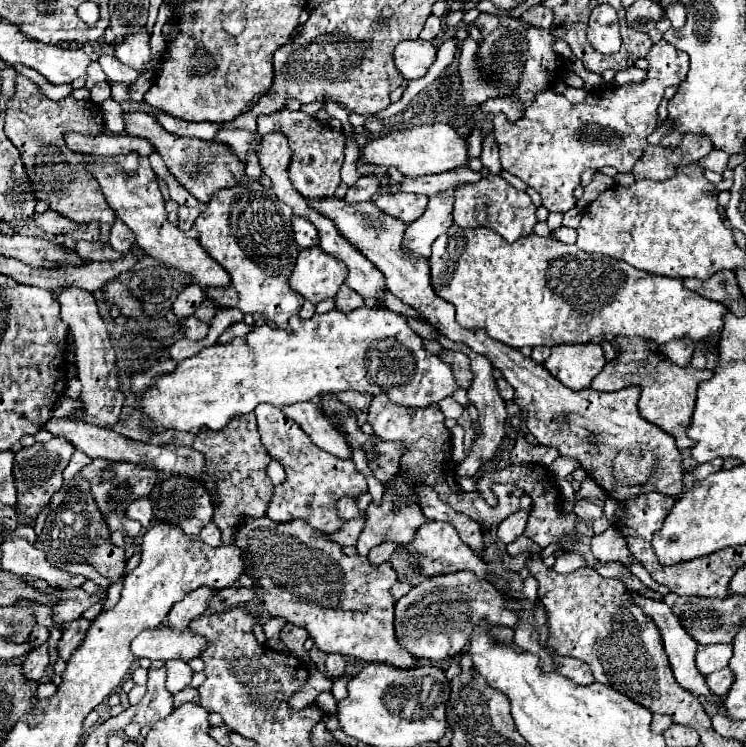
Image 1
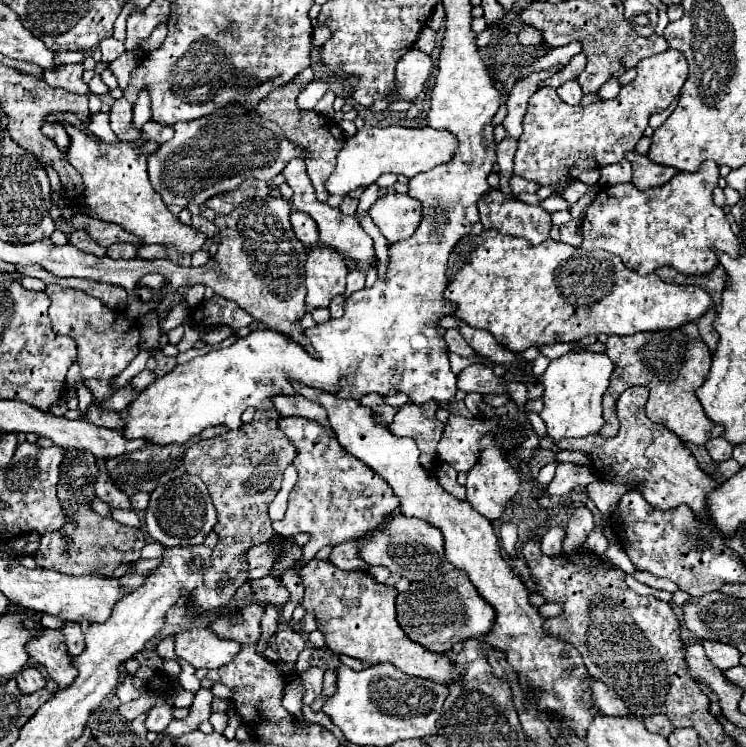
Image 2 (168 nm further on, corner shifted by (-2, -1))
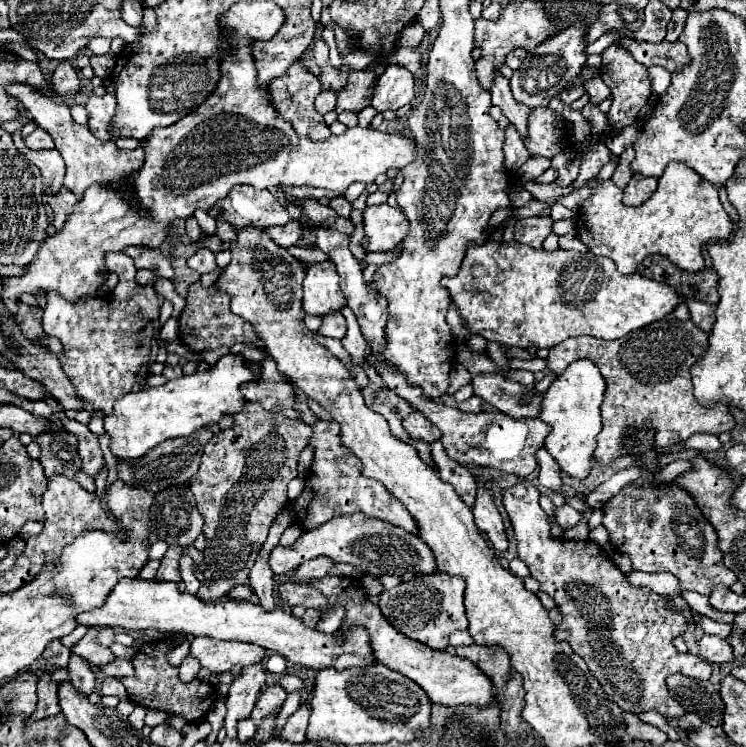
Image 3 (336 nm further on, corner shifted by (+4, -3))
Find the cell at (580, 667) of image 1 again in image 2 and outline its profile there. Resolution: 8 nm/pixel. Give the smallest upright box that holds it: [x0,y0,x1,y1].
[591,678,629,716]

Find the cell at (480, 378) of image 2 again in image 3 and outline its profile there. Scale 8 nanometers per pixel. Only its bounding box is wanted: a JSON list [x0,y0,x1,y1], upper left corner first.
[471,374,543,418]

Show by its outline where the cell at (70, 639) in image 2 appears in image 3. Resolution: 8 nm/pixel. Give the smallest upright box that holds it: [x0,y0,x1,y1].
[67,656,95,696]

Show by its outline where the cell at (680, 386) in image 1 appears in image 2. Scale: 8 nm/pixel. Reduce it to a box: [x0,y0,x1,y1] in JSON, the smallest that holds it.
[599,330,723,446]

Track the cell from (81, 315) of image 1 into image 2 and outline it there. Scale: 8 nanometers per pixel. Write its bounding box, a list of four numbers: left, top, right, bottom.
[129,370,155,392]

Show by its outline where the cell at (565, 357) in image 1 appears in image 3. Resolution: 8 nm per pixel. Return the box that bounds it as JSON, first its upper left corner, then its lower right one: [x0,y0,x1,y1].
[539,360,605,480]

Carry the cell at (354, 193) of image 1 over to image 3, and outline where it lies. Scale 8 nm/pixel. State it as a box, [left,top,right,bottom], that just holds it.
[329,196,351,218]

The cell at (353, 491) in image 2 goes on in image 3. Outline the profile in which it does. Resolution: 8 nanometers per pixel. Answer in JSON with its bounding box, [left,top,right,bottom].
[291,420,419,536]

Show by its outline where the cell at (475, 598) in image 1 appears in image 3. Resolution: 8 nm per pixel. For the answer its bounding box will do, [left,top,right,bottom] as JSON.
[379,572,467,650]

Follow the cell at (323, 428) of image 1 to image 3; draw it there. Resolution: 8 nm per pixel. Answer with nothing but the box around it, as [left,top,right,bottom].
[241,380,299,420]

